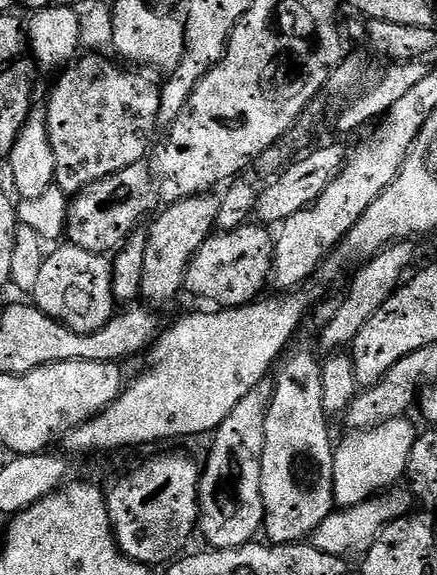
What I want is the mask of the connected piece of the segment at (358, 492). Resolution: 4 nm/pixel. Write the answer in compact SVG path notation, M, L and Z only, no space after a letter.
M409 417L388 420L371 430L359 430L347 433L347 438L337 443L334 452L334 501L339 507L355 506L367 502L372 497L381 495L397 478L401 479L408 468L408 460L412 456L412 444L416 437L416 429Z

